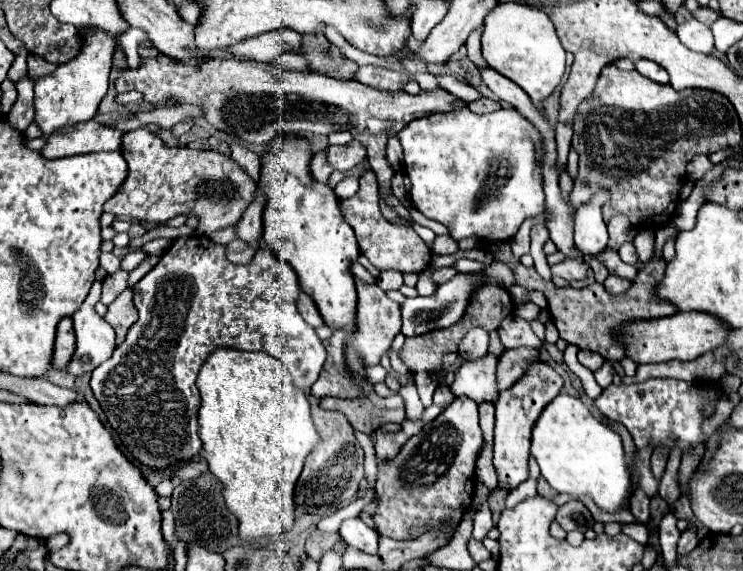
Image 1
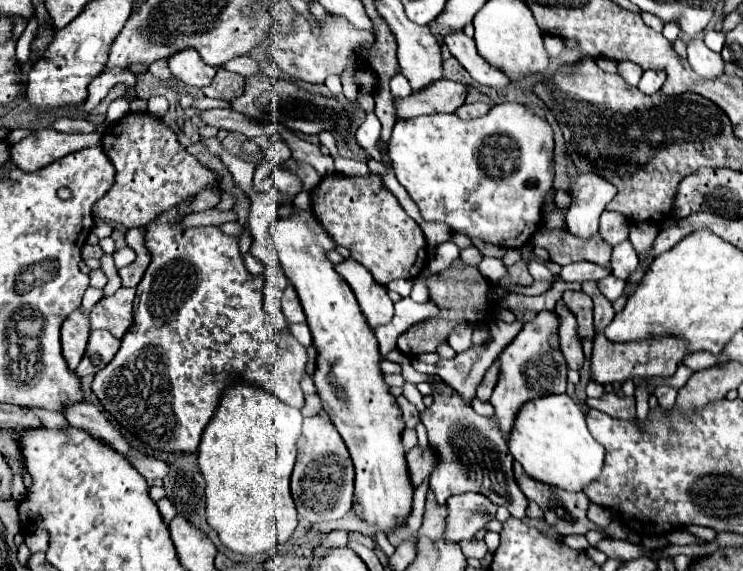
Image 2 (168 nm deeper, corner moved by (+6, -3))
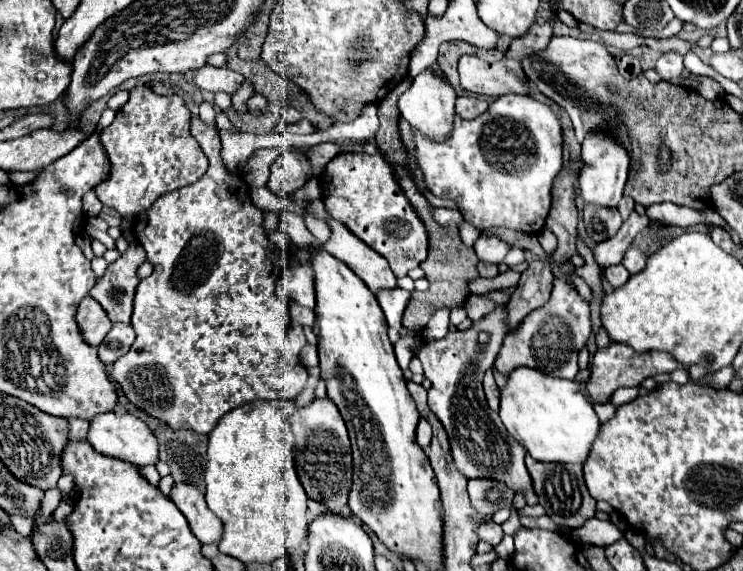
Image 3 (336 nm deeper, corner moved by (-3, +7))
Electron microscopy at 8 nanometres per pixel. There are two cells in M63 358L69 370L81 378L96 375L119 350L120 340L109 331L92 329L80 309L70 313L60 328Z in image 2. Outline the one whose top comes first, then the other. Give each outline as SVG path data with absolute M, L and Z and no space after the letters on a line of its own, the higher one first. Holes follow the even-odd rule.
M76 309L64 319L60 328L60 342L69 370L74 371L81 362L91 329L90 319L80 309Z
M91 329L85 352L78 367L74 369L74 375L79 378L85 375L96 375L115 356L119 346L120 340L117 340L109 331Z

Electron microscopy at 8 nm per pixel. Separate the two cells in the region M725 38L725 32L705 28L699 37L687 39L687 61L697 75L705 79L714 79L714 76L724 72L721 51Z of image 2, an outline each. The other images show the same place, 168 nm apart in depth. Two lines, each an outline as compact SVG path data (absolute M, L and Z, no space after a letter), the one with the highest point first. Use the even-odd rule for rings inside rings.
M705 28L700 37L704 39L705 45L707 45L711 51L721 54L725 44L725 32L721 32L721 30Z
M700 36L687 39L686 45L687 61L697 75L705 79L714 79L714 76L724 72L721 54L711 51Z

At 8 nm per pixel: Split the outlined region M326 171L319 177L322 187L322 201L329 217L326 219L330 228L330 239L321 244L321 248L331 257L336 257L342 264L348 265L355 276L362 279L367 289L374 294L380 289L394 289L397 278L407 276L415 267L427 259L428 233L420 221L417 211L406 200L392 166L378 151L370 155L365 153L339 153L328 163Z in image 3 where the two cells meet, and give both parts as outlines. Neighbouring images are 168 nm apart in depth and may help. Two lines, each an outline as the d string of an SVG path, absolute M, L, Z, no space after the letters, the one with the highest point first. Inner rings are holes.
M379 151L373 155L339 153L325 169L319 183L327 213L388 261L394 276L407 276L411 269L427 259L428 233L417 211L403 195L392 166Z
M329 216L326 223L331 234L321 248L342 264L348 265L367 289L375 294L380 289L394 289L397 286L397 277L390 270L390 264L379 253L356 237L341 221Z

